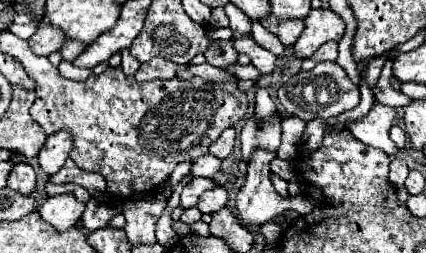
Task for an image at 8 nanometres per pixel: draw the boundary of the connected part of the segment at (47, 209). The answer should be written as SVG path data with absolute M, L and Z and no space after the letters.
M62 194L62 196L46 198L46 202L40 206L38 212L50 226L64 232L78 224L84 212L84 204L78 202L74 194Z

